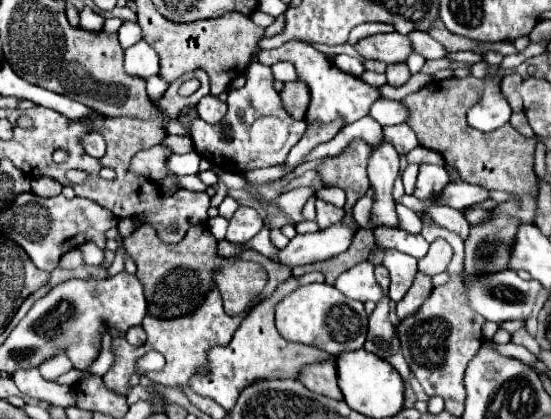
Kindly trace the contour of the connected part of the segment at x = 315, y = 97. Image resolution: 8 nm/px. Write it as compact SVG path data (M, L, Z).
M286 42L280 48L272 50L260 50L258 52L258 62L266 66L272 66L278 62L290 62L296 68L296 76L300 82L304 82L310 88L310 106L306 110L306 124L310 126L312 122L320 122L320 124L330 124L338 118L342 118L344 126L360 120L362 116L366 116L370 112L370 106L376 98L380 98L380 94L368 86L366 82L362 82L356 76L350 76L346 72L342 72L340 68L336 68L322 52L318 52L314 46L304 44L304 42Z

